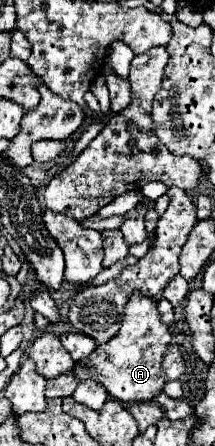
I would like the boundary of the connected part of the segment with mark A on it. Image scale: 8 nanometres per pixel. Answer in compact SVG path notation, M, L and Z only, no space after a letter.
M131 296L131 300L127 302L127 308L125 308L125 318L123 318L123 324L121 324L121 330L117 336L113 336L107 344L103 346L97 346L85 360L79 360L75 364L75 378L79 380L87 380L87 378L93 378L95 382L99 382L101 386L105 386L105 390L109 392L111 398L115 400L123 400L123 402L149 402L153 400L155 396L159 396L163 392L163 386L169 382L167 376L163 374L161 370L161 362L163 362L163 356L167 352L167 346L171 342L171 334L167 330L167 326L161 322L159 318L159 312L157 312L157 304L153 300L147 300L145 296Z

